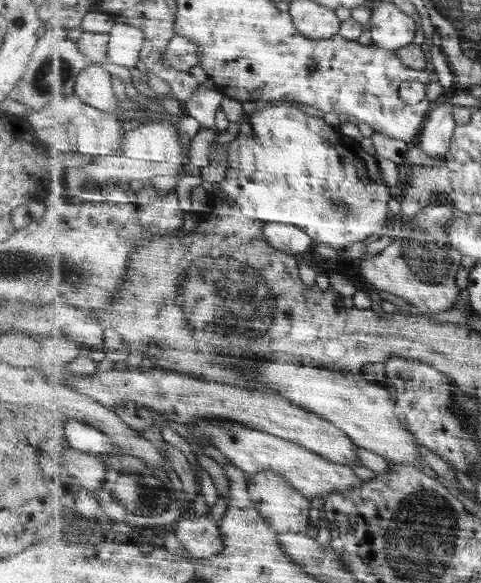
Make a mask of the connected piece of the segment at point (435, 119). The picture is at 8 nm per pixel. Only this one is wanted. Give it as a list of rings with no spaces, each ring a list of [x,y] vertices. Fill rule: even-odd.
[[[444,99],[434,106],[417,144],[431,158],[447,159],[456,128],[455,105]]]

